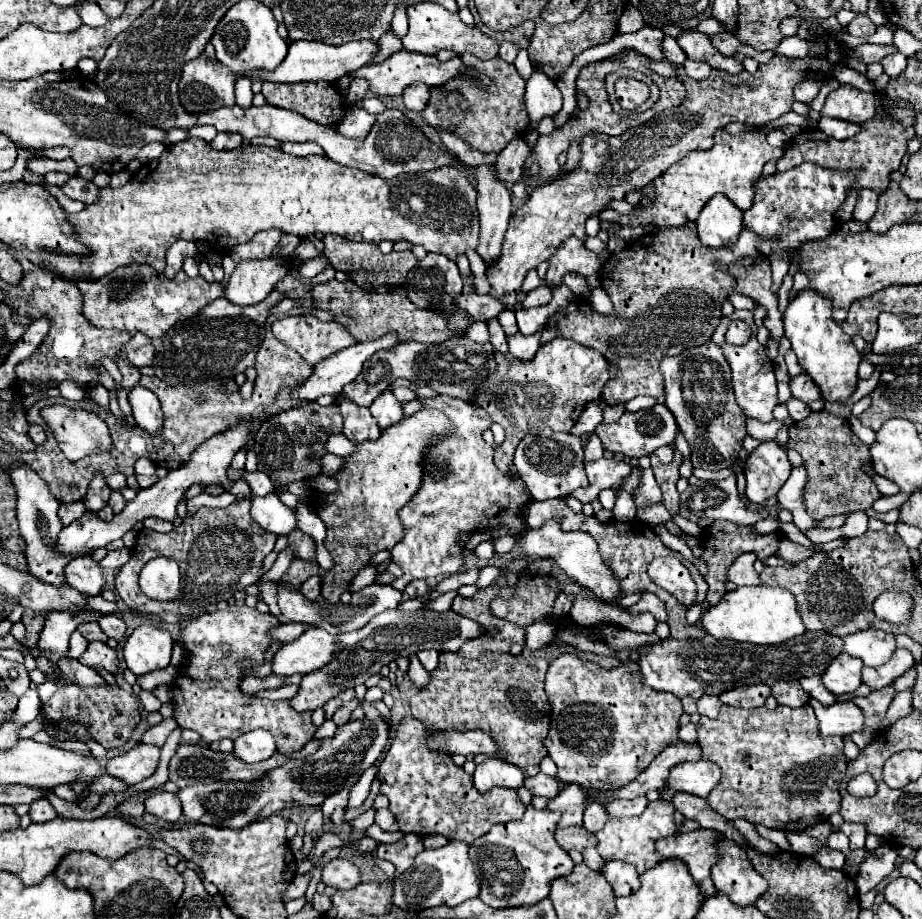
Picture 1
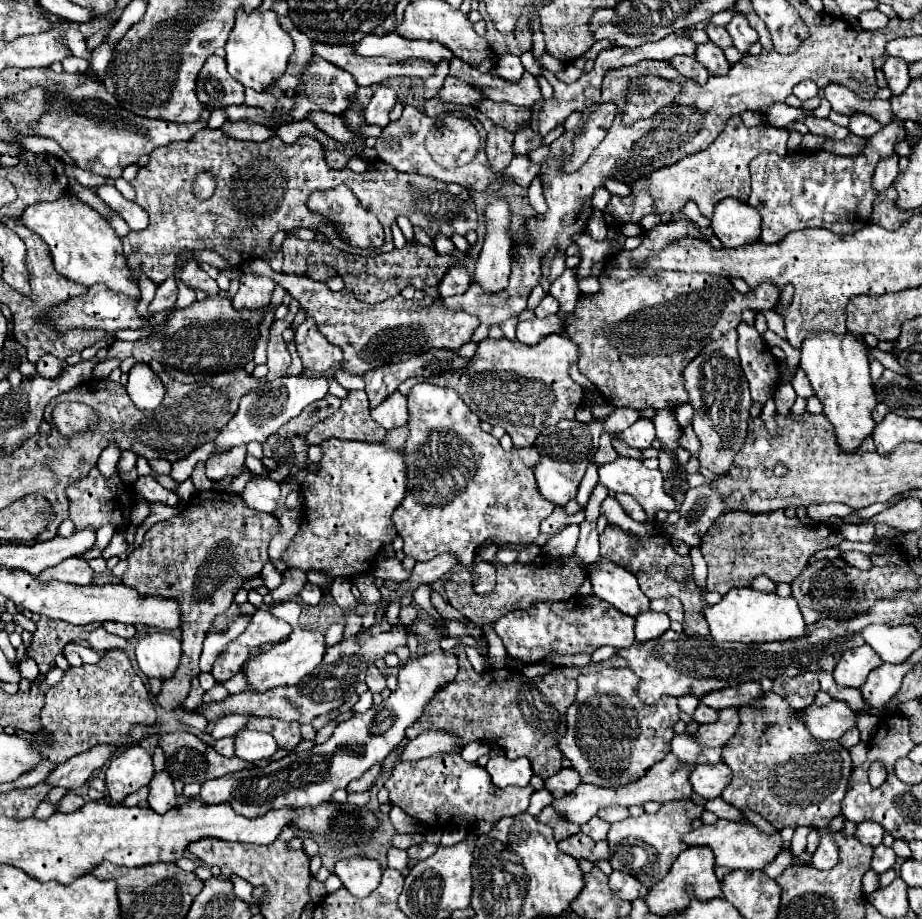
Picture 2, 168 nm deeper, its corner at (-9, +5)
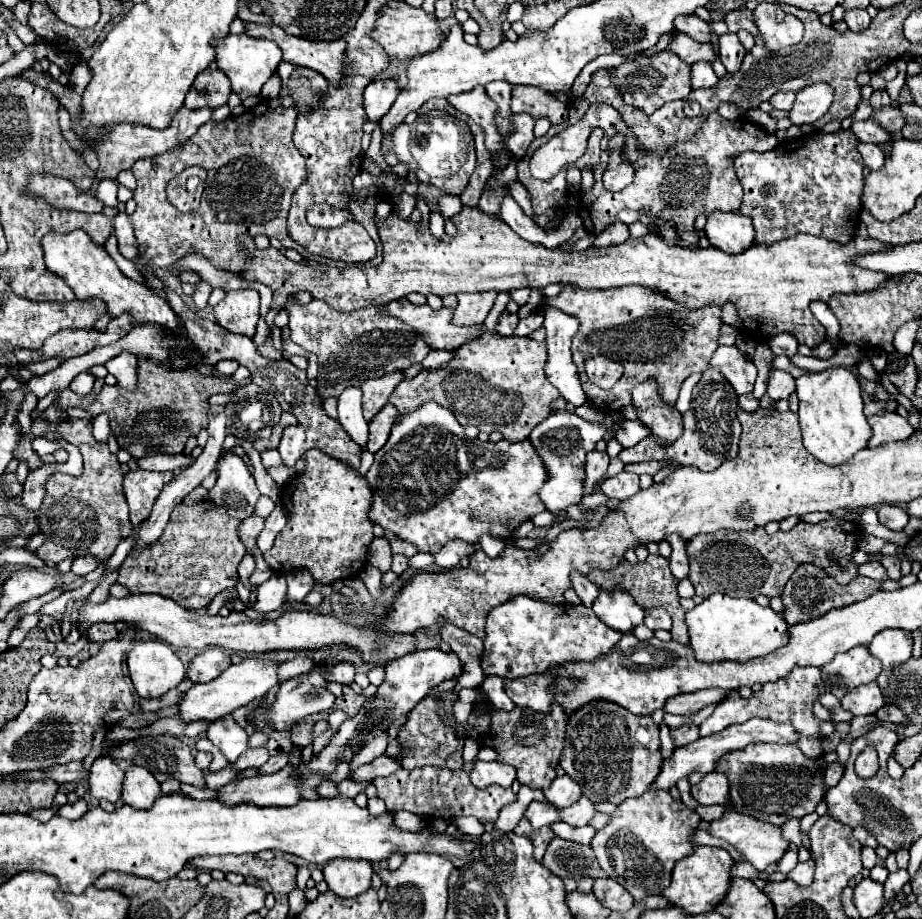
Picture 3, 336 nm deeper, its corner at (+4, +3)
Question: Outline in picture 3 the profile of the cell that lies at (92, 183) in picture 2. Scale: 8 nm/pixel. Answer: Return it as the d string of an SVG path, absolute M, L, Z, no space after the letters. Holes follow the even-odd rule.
M101 181L97 191L95 191L95 197L107 205L107 207L117 207L117 181Z

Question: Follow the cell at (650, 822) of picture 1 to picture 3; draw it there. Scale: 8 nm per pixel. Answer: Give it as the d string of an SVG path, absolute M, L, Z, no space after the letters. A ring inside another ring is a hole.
M645 791L617 807L611 823L595 833L591 849L607 877L615 879L639 901L645 895L659 895L669 885L675 861L693 851L689 835L699 825L699 819L693 809L675 801L669 793Z

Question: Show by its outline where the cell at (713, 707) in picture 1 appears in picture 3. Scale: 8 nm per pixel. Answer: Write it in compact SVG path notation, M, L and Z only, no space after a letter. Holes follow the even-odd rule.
M685 723L685 725L681 725L677 731L673 729L673 731L671 731L671 737L673 737L673 741L677 741L675 747L687 745L687 743L699 739L699 727L697 727L695 723Z

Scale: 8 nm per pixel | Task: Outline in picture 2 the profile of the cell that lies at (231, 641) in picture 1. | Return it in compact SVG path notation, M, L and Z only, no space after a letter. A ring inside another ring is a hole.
M250 717L250 723L246 725L248 729L252 731L264 731L264 733L270 733L278 747L282 749L288 749L292 751L300 741L300 723L292 721L280 721L280 719L272 719L272 717Z

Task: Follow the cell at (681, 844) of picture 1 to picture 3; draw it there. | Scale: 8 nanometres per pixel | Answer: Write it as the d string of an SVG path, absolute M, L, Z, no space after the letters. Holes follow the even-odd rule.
M727 809L725 815L721 819L715 819L709 823L709 833L713 837L721 837L725 839L729 845L733 845L747 863L751 863L757 871L765 871L767 865L771 865L773 861L781 859L783 853L787 851L789 843L783 839L781 835L781 829L775 827L775 825L767 825L751 815L743 815L743 813L737 813L735 809Z

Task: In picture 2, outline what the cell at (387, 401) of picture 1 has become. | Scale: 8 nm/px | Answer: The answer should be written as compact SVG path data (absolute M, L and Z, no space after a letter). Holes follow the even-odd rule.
M392 393L386 401L382 401L376 409L370 411L372 419L382 425L386 431L404 427L408 421L408 409L406 409L406 397L402 393Z

